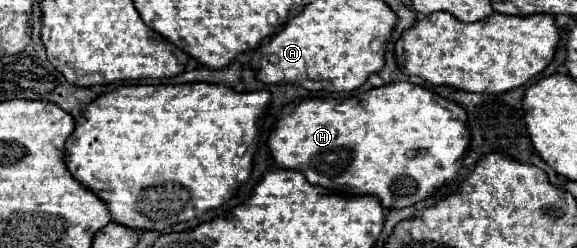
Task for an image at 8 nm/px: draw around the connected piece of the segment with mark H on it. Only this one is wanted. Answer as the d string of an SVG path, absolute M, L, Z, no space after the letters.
M407 81L389 83L369 89L349 99L297 99L291 101L279 115L279 121L269 135L269 149L275 163L283 169L293 169L305 175L313 185L351 195L377 195L387 209L411 207L419 201L431 199L459 175L463 155L471 143L467 111L455 101L411 85Z

